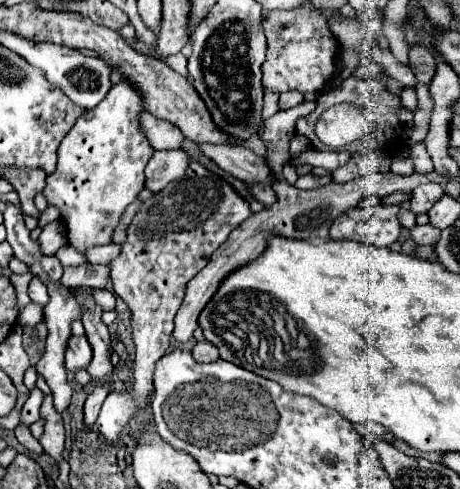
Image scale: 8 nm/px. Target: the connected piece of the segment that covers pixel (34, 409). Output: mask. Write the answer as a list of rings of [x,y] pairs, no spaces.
[[[34,386],[30,392],[30,398],[26,400],[24,410],[22,410],[22,420],[20,420],[22,424],[34,424],[40,418],[42,400],[44,400],[44,392],[38,386]]]

